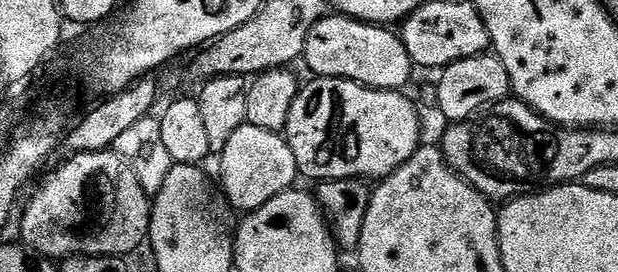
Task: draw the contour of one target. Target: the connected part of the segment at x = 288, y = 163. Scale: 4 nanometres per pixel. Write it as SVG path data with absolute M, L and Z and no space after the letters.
M247 121L230 136L230 141L226 141L226 149L219 152L218 159L218 187L233 212L262 209L266 201L274 201L278 193L289 190L295 184L292 182L298 179L294 153L287 138L279 131L258 129L258 125L250 125Z

